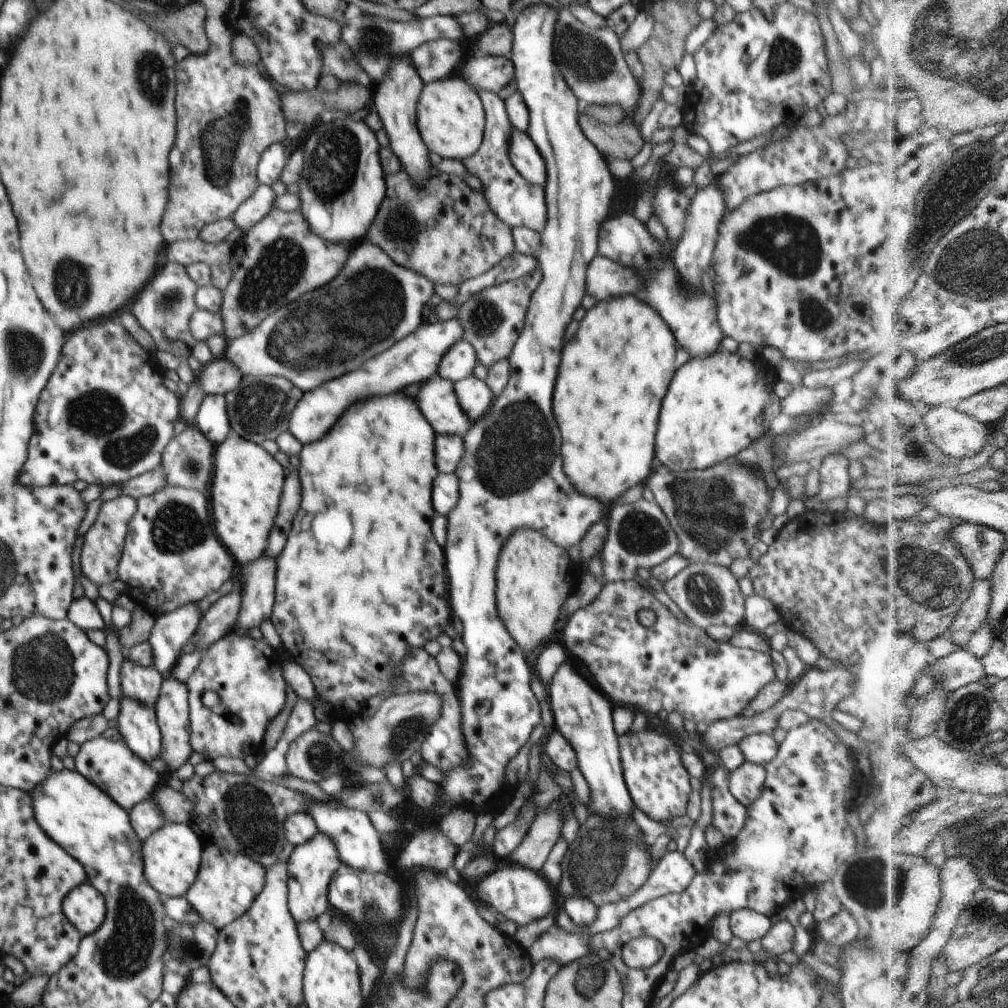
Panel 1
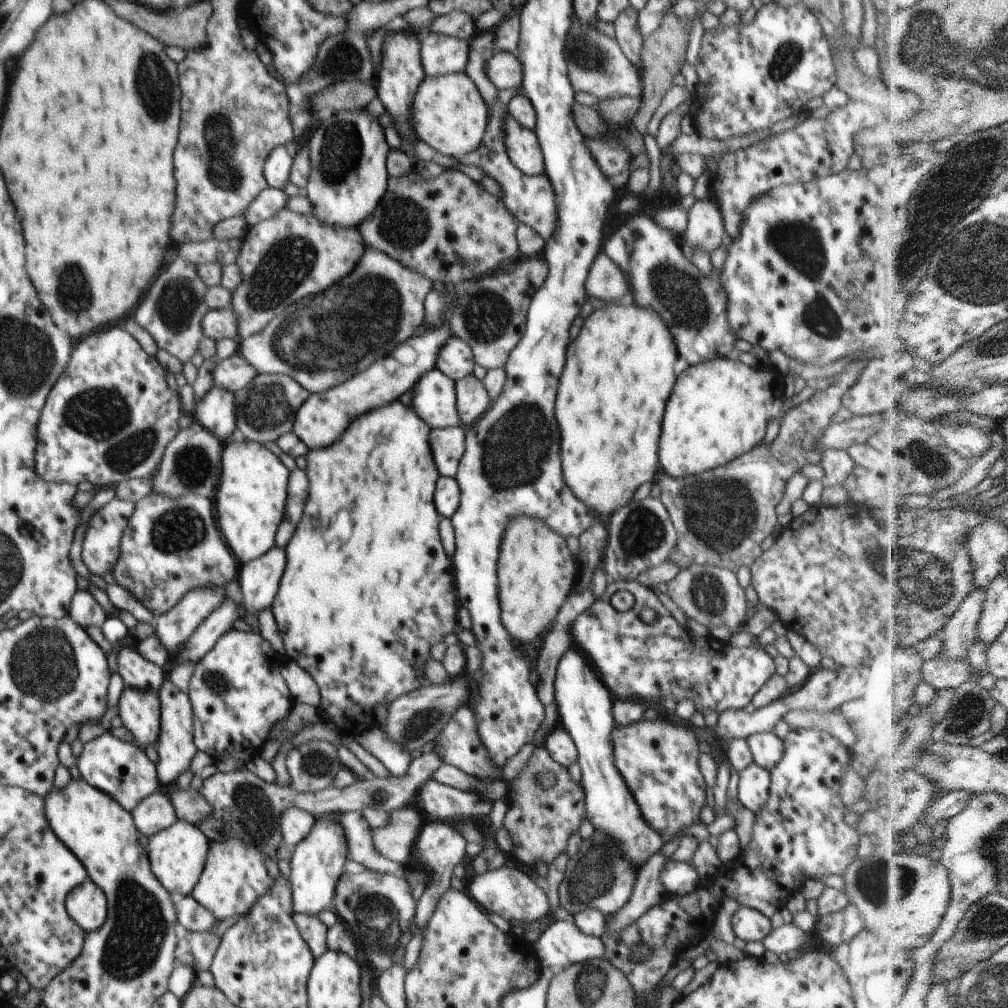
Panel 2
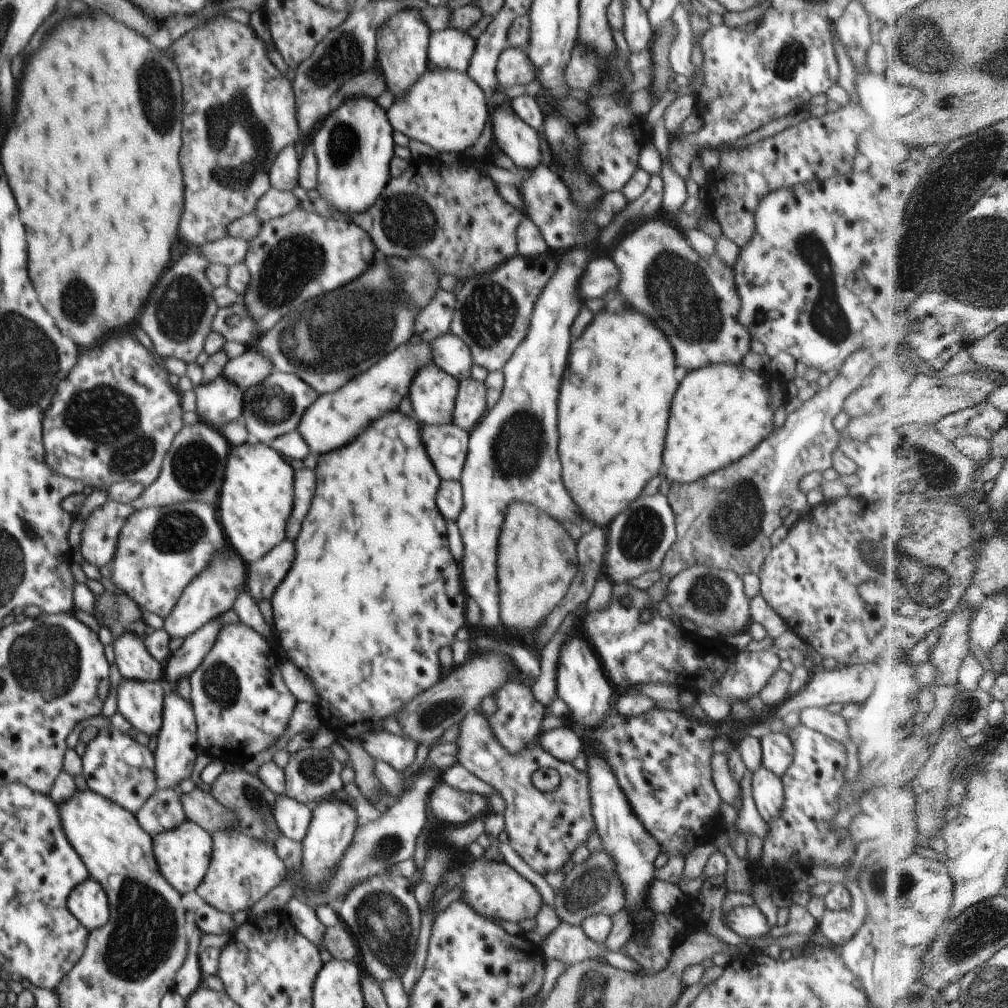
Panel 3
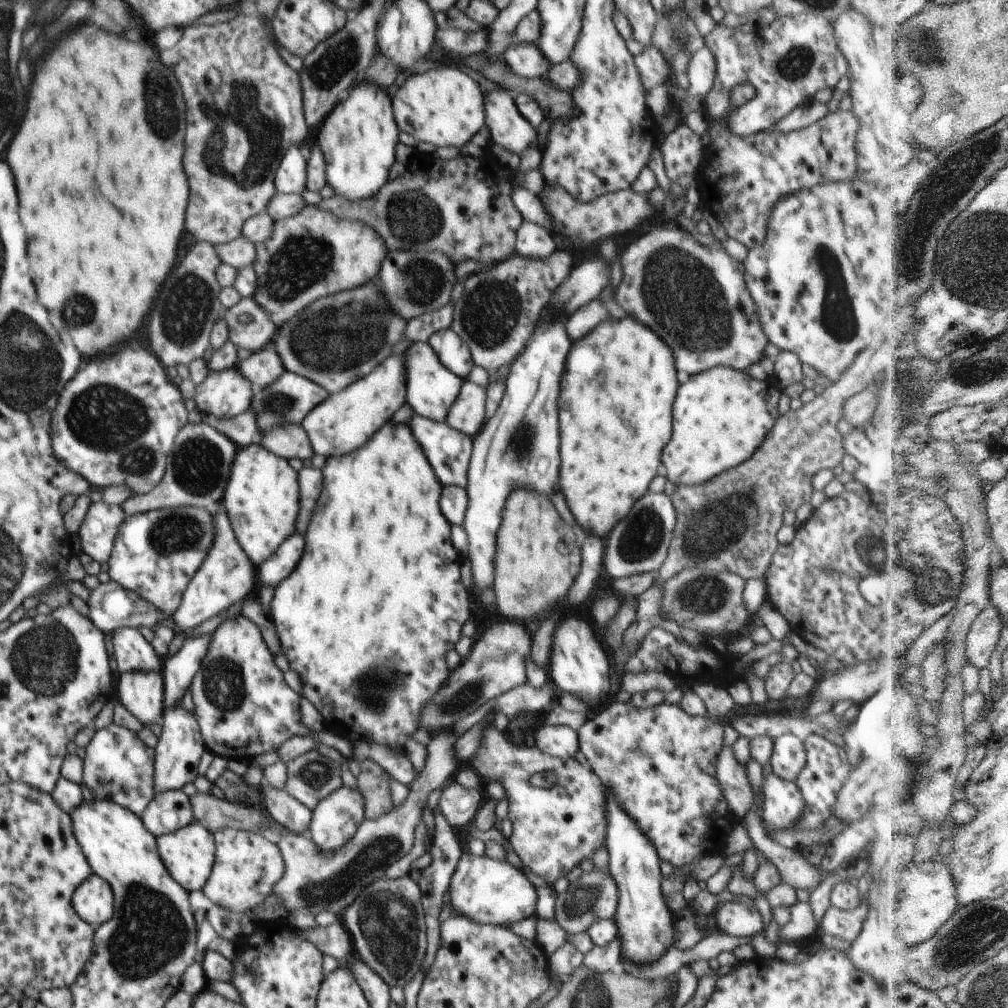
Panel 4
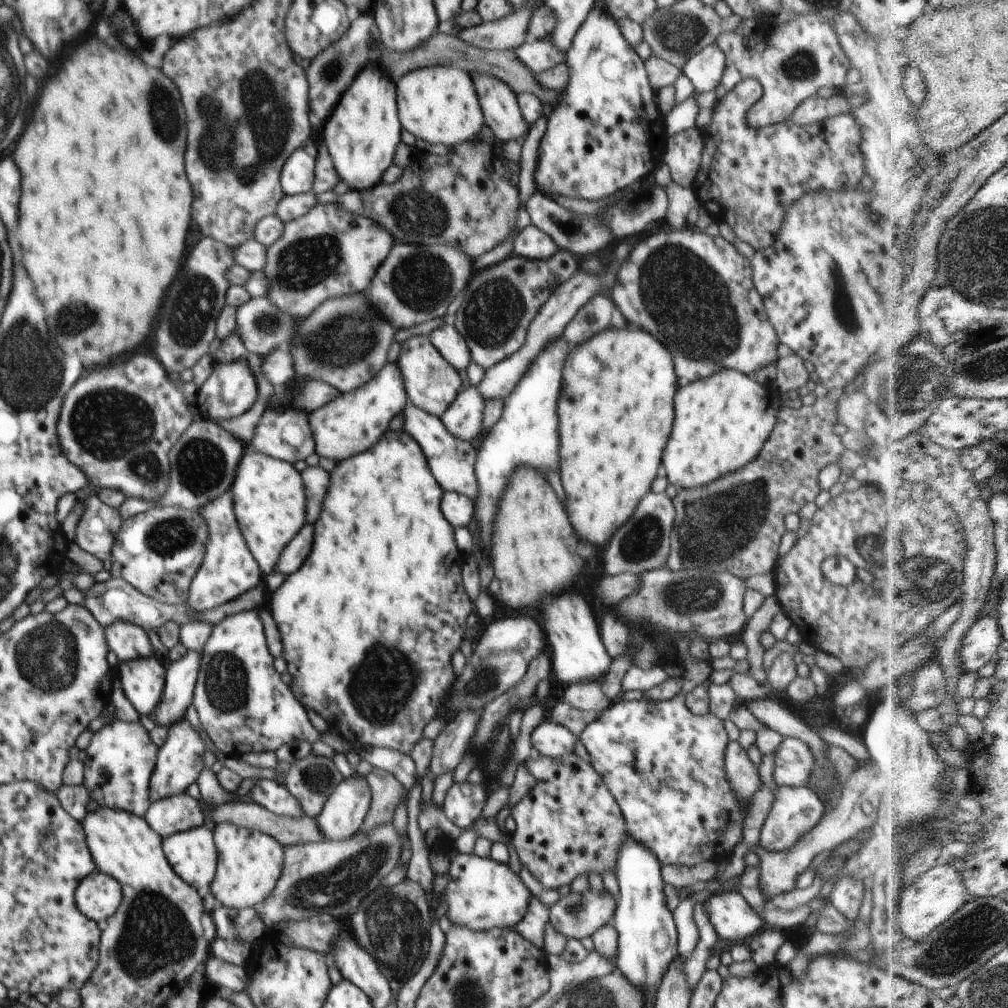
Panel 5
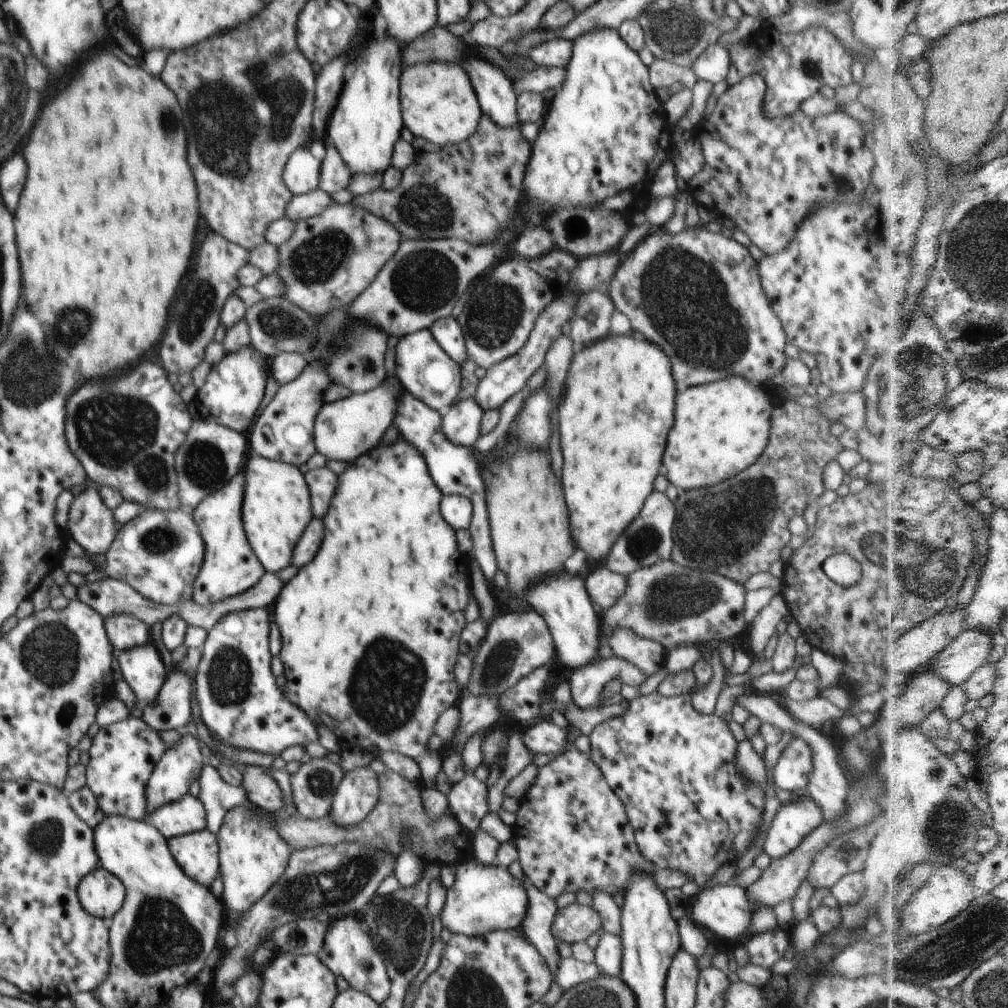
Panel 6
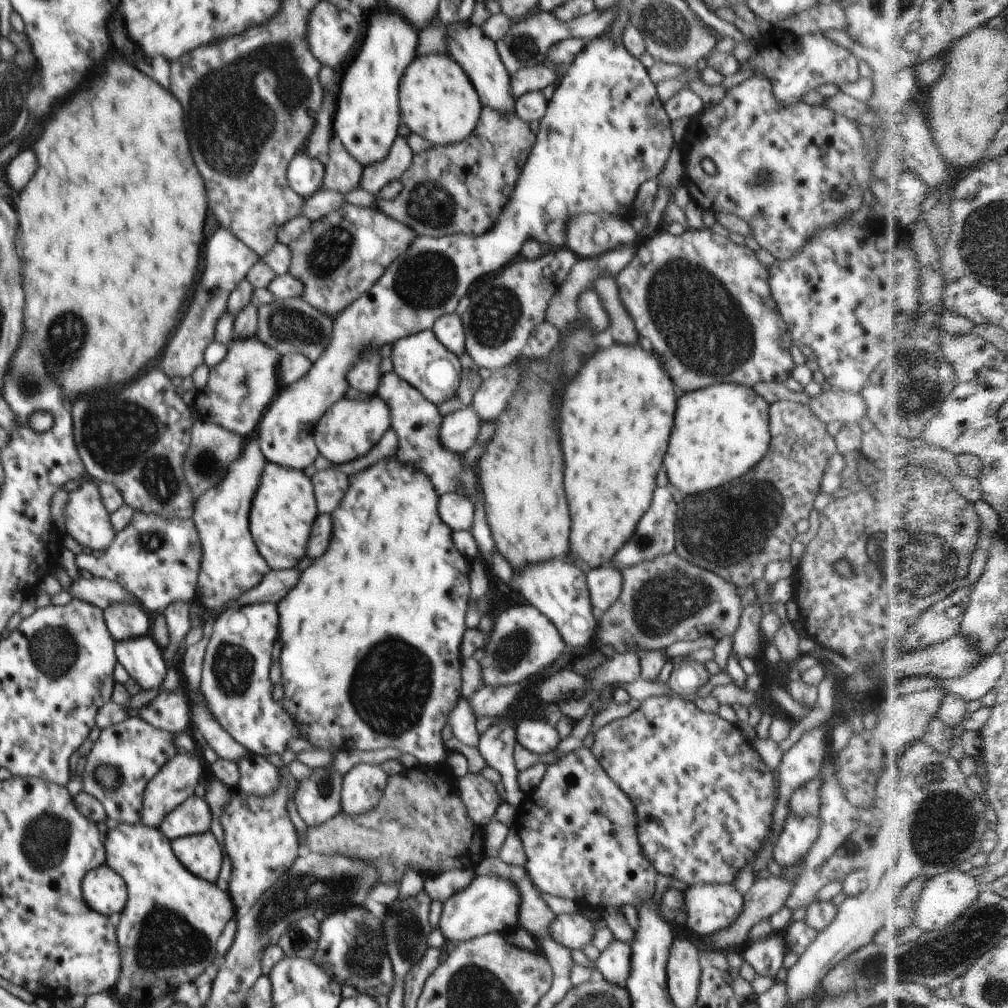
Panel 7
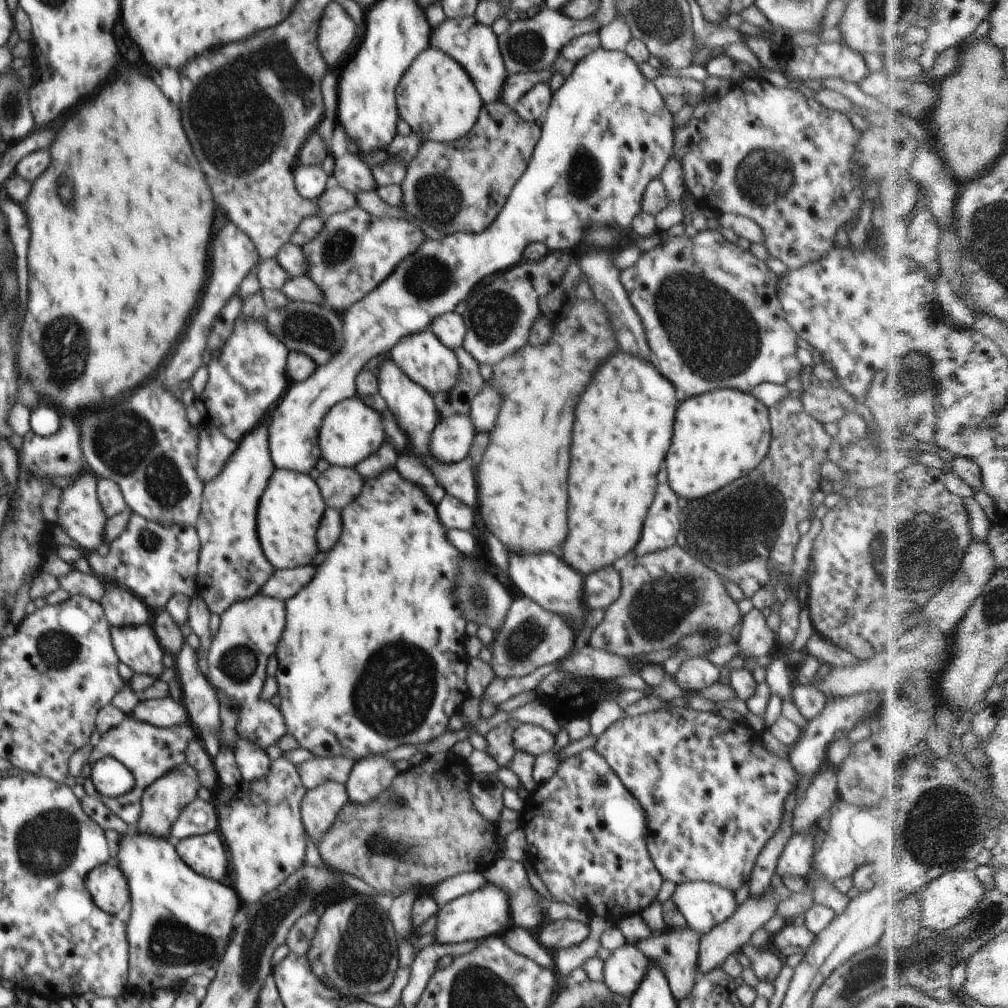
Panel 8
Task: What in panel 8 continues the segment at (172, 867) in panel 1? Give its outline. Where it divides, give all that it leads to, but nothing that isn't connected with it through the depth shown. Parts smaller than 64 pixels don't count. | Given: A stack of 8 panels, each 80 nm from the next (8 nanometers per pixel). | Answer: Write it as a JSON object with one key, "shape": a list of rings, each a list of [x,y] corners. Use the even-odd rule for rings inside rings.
{"shape":[[[218,831],[174,842],[178,856],[196,873],[221,881],[228,874],[226,850]]]}

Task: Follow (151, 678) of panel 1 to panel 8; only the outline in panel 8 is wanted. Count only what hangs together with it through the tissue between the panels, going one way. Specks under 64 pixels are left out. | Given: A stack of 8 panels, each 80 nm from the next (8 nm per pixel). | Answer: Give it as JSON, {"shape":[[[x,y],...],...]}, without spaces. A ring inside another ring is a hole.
{"shape":[[[107,582],[99,600],[112,627],[140,626],[150,618],[142,599],[122,585]]]}

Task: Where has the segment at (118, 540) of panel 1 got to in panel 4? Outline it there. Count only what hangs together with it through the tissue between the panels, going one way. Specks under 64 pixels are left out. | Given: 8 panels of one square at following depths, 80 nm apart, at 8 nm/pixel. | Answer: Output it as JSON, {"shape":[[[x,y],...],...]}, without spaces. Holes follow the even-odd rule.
{"shape":[[[102,500],[91,502],[77,532],[82,552],[101,565],[108,562],[119,528],[125,520],[121,505],[109,505]]]}

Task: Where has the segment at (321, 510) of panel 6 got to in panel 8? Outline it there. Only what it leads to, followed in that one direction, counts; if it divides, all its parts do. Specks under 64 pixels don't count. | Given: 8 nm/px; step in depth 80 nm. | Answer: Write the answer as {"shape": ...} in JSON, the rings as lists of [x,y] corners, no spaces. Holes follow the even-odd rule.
{"shape":[[[330,465],[316,480],[327,507],[344,508],[362,492],[364,478],[352,467]]]}

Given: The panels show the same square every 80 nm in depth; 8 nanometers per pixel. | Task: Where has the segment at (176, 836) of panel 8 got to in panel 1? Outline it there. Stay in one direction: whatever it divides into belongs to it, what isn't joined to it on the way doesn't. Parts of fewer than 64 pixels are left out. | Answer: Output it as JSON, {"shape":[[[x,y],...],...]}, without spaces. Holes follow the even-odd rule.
{"shape":[[[152,795],[133,806],[128,813],[133,829],[143,841],[166,824],[163,812]]]}

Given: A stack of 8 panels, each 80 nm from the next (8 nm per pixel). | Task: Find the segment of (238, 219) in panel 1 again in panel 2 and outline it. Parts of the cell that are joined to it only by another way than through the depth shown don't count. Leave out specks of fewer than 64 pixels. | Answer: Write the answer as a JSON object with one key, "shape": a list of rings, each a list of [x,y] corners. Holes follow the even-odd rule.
{"shape":[[[266,187],[251,202],[248,209],[245,210],[245,219],[249,226],[254,226],[271,216],[274,216],[279,210],[288,208],[289,196],[282,189]]]}

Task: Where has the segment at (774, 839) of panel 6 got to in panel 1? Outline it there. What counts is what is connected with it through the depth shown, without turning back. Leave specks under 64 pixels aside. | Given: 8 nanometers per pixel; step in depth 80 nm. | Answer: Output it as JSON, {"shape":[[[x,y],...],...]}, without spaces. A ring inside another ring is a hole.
{"shape":[[[746,761],[730,774],[729,789],[732,796],[748,808],[763,793],[767,772],[762,765]]]}

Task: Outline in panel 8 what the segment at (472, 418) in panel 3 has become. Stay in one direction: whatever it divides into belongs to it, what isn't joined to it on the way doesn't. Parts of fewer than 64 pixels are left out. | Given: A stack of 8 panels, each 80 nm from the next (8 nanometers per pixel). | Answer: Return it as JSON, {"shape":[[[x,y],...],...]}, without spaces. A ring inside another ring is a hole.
{"shape":[[[452,415],[437,422],[430,433],[431,456],[443,463],[457,463],[469,456],[477,435],[469,415]]]}

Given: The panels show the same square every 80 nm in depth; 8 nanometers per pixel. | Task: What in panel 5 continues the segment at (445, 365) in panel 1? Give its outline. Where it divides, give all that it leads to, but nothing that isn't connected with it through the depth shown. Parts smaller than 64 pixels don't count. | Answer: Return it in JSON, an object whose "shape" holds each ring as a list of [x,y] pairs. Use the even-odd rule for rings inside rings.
{"shape":[[[447,321],[432,329],[430,340],[438,352],[457,368],[458,372],[468,367],[471,362],[471,352],[464,337],[456,330],[452,321]]]}

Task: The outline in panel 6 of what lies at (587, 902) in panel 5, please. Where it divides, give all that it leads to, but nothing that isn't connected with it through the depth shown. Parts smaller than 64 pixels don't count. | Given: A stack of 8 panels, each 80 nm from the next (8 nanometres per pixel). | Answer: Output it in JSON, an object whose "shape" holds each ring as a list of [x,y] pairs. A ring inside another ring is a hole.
{"shape":[[[580,903],[558,909],[551,926],[551,933],[560,943],[585,942],[595,932],[602,931],[599,912],[592,906],[583,906]]]}

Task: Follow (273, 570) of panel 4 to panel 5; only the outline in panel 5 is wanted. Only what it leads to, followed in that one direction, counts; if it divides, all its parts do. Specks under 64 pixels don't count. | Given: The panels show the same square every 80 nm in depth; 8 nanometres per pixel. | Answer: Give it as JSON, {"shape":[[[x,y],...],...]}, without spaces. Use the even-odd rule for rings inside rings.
{"shape":[[[306,523],[298,531],[298,534],[282,551],[279,563],[274,571],[282,572],[288,576],[304,564],[304,558],[310,554],[310,548],[312,548],[312,530],[314,529],[312,523]]]}

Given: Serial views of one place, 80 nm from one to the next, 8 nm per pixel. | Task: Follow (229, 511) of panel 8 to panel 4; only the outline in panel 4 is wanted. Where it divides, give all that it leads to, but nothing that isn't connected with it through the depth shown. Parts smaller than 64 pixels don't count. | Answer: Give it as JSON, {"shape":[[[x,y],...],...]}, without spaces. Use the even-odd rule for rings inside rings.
{"shape":[[[218,502],[212,516],[215,526],[213,544],[208,549],[204,562],[186,587],[180,606],[172,614],[174,625],[178,625],[179,629],[185,631],[191,631],[201,622],[222,613],[223,610],[243,599],[254,596],[257,592],[256,566],[239,545],[226,507],[222,502]]]}

